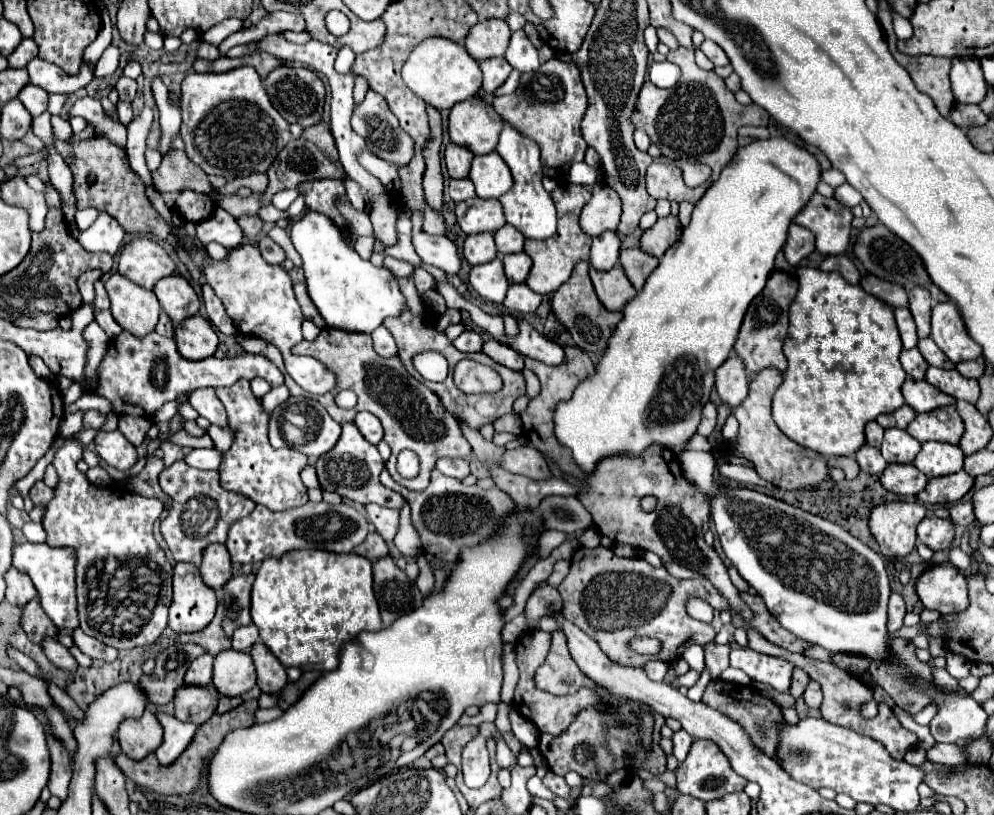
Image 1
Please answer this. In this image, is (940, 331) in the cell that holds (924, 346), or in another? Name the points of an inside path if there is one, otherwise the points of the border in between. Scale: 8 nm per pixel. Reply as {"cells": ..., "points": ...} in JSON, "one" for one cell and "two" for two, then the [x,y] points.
{"cells":"two","points":[[930,337],[933,339],[933,342],[935,342],[935,344],[937,344],[937,346],[945,353],[945,356],[948,356],[956,365]]}

